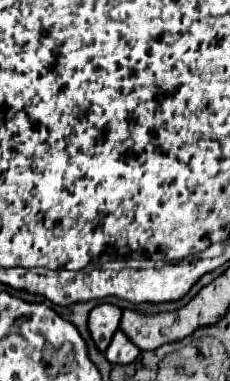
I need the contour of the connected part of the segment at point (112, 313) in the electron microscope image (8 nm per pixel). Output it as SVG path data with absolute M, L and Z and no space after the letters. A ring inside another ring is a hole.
M99 304L89 314L89 332L101 352L107 350L113 334L119 328L123 310L115 304Z

